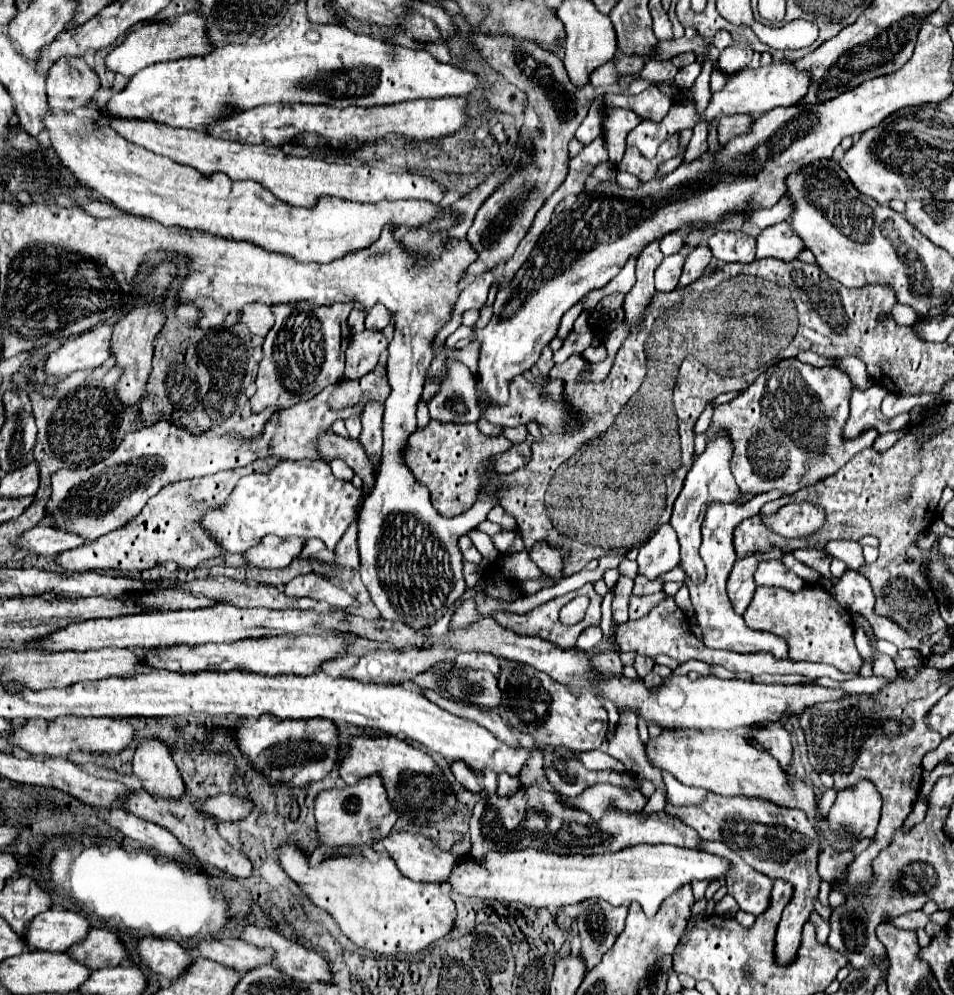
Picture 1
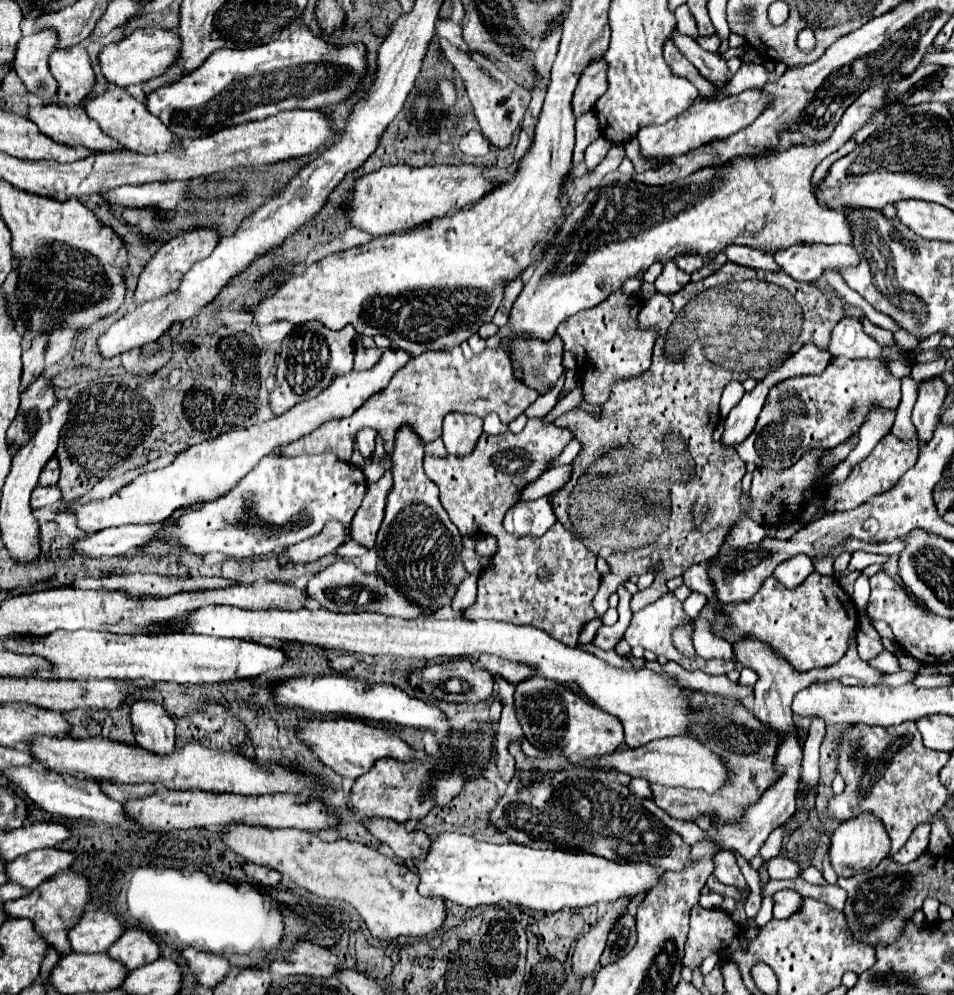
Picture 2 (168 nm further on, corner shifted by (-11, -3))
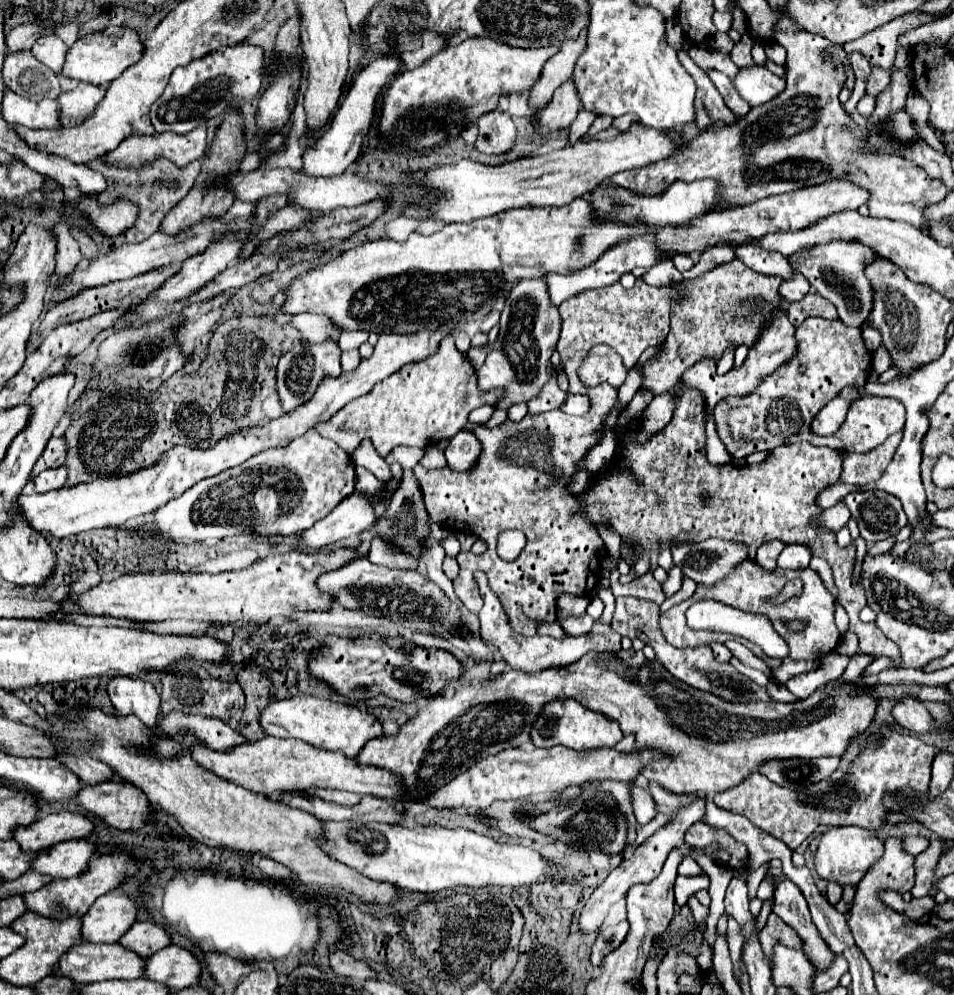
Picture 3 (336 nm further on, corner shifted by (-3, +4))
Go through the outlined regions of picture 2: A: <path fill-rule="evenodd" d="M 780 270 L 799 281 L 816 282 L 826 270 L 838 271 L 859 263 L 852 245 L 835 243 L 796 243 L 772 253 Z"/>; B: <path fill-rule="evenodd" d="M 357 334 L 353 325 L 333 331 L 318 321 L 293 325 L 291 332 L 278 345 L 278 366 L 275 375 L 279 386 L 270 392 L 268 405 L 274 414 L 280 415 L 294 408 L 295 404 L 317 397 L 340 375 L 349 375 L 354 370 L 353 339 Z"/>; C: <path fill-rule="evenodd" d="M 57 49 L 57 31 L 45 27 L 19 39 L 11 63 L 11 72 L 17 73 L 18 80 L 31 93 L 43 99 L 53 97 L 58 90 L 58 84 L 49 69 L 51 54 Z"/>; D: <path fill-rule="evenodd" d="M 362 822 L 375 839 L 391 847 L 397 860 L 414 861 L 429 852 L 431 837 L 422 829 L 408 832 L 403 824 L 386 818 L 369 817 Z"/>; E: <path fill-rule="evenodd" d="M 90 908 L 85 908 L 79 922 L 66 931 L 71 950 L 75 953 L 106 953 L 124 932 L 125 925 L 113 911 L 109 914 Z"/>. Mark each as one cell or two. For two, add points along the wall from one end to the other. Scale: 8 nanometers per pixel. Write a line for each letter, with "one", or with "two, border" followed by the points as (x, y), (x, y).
A: one
B: one
C: one
D: one
E: one

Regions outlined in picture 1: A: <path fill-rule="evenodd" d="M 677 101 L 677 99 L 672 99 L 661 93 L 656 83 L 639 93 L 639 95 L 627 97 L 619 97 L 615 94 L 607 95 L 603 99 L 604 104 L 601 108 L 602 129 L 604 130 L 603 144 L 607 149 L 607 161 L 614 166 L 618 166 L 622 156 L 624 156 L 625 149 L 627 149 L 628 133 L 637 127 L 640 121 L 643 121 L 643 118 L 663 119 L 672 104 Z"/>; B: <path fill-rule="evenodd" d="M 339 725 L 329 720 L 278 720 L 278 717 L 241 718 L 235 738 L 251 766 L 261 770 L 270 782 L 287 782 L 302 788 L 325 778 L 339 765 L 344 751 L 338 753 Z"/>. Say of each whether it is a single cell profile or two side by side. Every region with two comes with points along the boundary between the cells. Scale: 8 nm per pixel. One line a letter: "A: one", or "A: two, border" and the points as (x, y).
A: two, border (604, 103), (608, 102), (611, 105), (633, 110), (643, 117)
B: one

